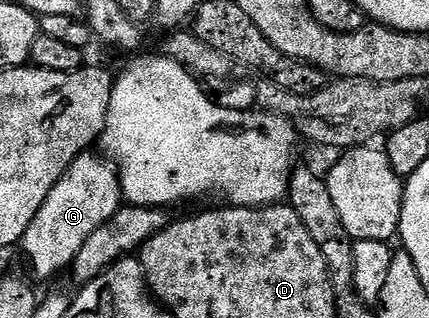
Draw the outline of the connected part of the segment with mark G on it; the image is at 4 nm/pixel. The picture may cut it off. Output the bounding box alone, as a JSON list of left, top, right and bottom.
[22,153,121,279]

